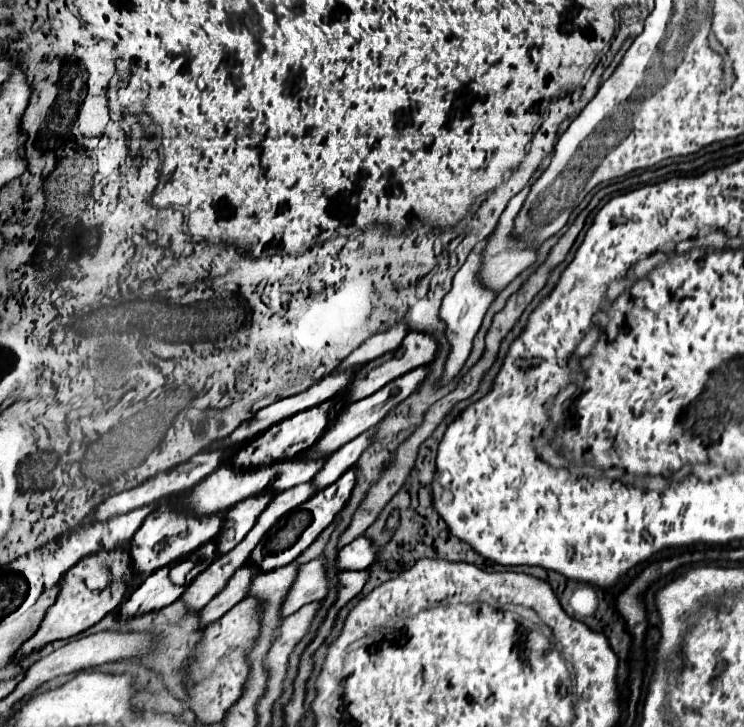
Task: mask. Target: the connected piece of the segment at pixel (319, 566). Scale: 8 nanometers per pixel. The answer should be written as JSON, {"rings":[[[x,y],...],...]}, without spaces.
{"rings":[[[323,558],[311,560],[307,564],[299,564],[295,582],[291,584],[289,592],[283,598],[281,616],[289,616],[309,602],[319,602],[327,594],[327,590],[329,586],[325,580]]]}

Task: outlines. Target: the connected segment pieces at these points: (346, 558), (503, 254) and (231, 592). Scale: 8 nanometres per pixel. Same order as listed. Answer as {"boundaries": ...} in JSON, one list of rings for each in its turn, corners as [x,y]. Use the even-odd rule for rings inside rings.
{"boundaries":[[[[365,536],[355,538],[351,544],[343,546],[337,554],[337,570],[367,570],[375,562],[375,548]]],[[[515,196],[515,198],[511,198],[511,202],[507,204],[505,212],[501,214],[501,218],[499,218],[499,222],[497,222],[493,234],[489,236],[489,242],[487,242],[485,250],[483,250],[483,268],[481,268],[481,272],[479,272],[479,274],[481,274],[479,280],[481,280],[481,284],[483,284],[485,288],[489,288],[491,292],[501,292],[517,274],[521,274],[527,266],[531,266],[531,264],[535,262],[535,250],[525,248],[523,244],[517,244],[517,242],[511,238],[513,220],[515,220],[515,216],[517,216],[517,212],[519,212],[523,200],[525,200],[525,196]]],[[[239,568],[231,580],[225,584],[225,588],[199,612],[199,628],[207,628],[209,622],[219,620],[227,610],[231,610],[241,598],[245,598],[251,580],[255,578],[255,570],[253,568]]]]}

